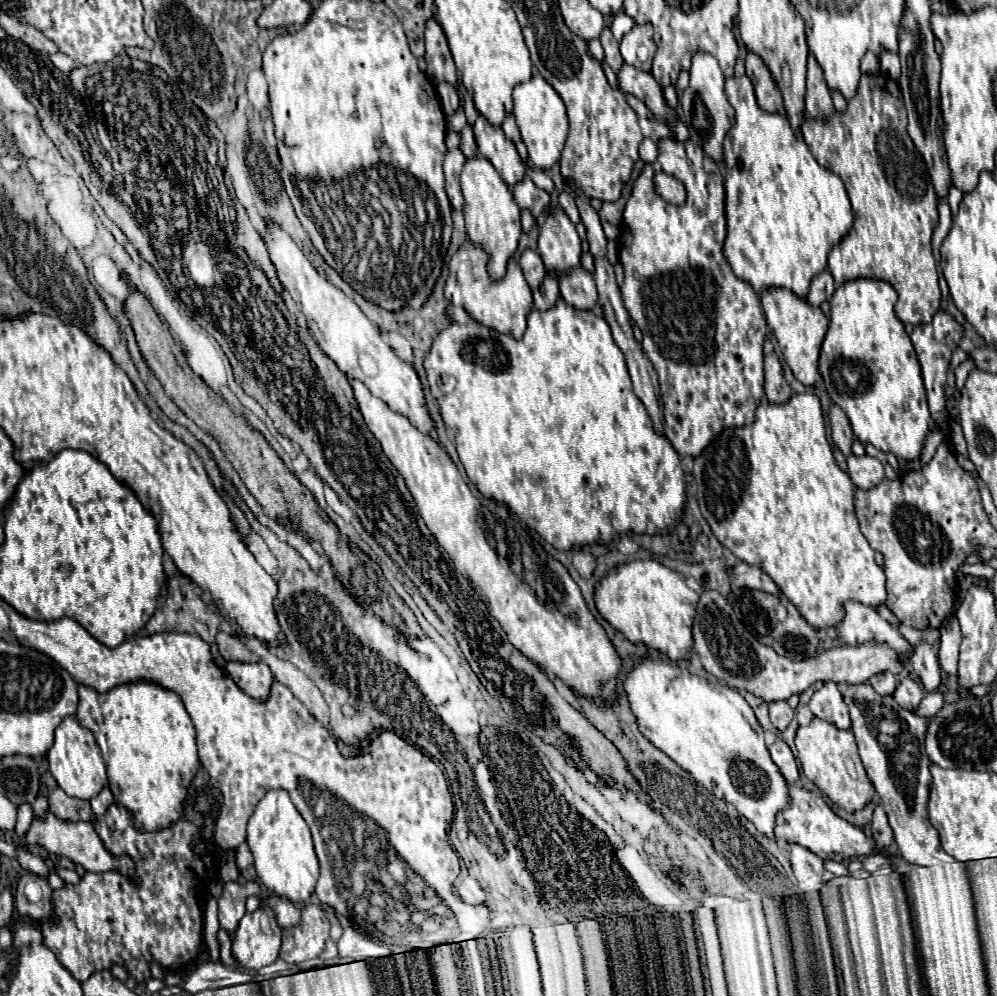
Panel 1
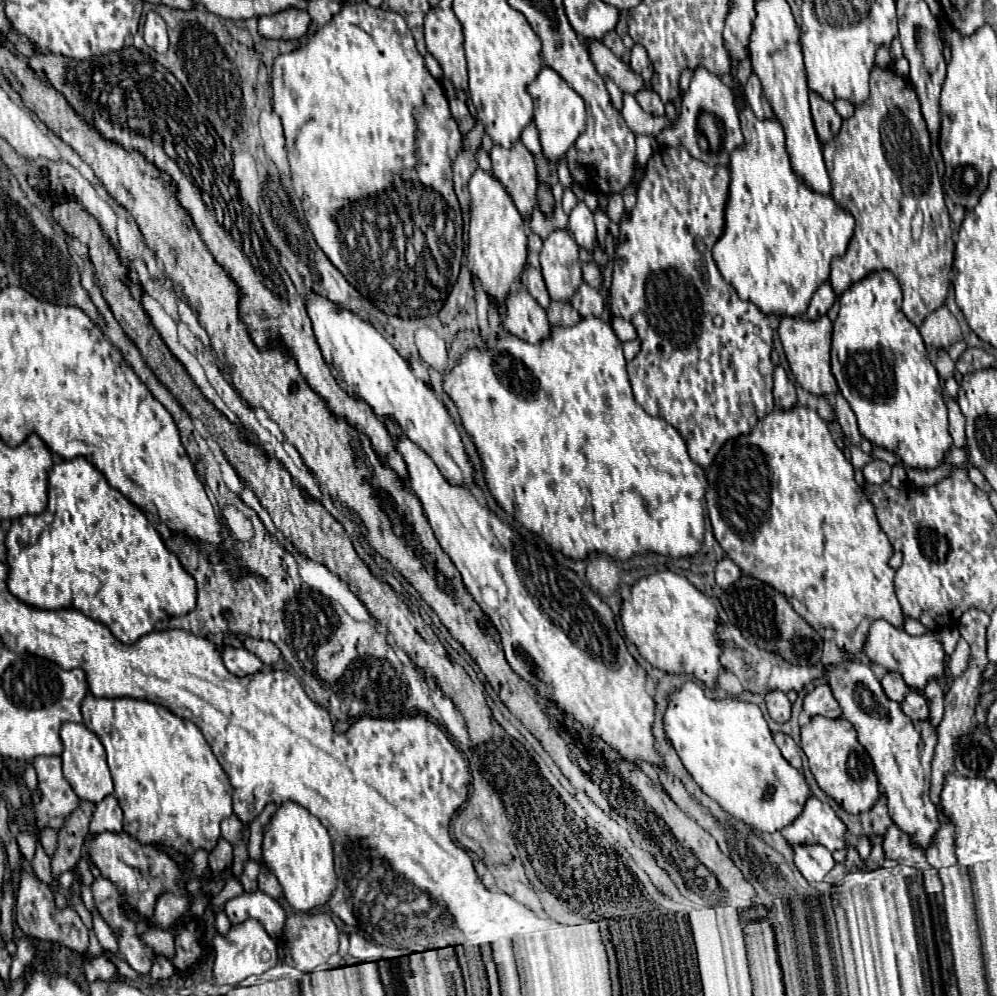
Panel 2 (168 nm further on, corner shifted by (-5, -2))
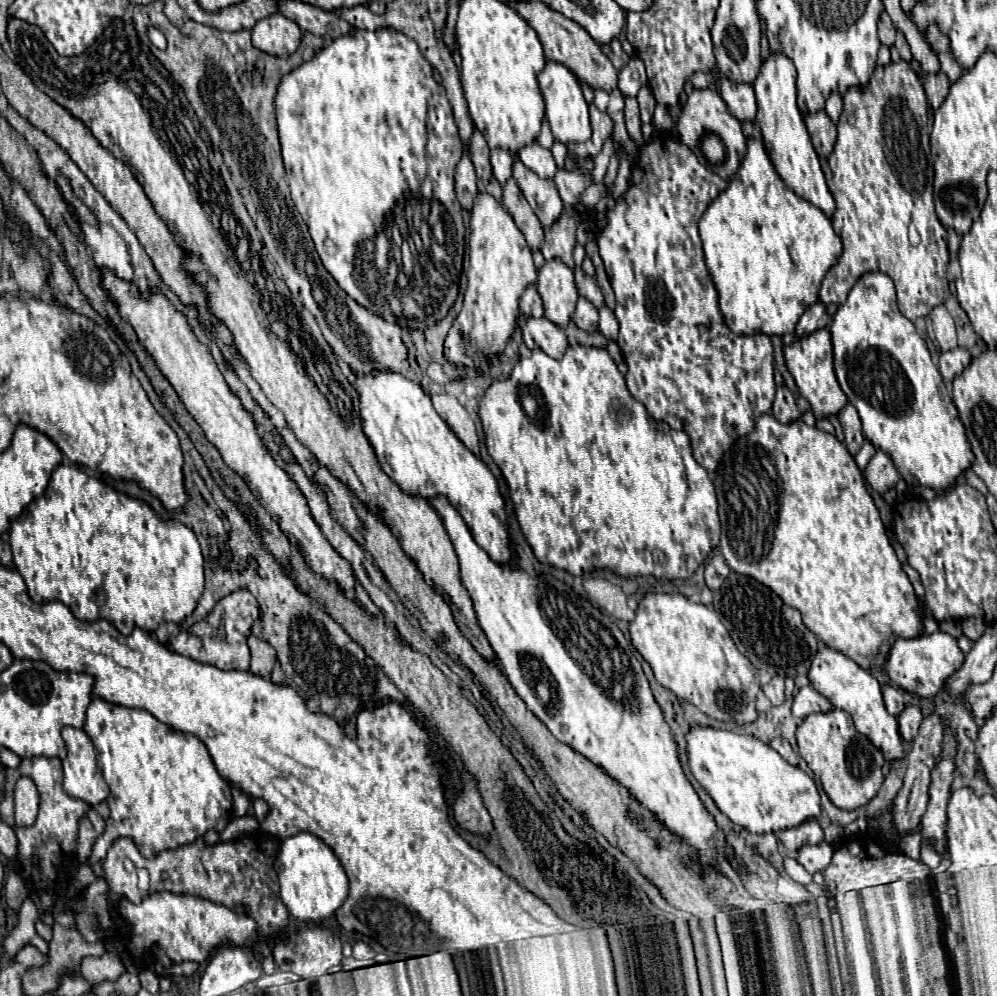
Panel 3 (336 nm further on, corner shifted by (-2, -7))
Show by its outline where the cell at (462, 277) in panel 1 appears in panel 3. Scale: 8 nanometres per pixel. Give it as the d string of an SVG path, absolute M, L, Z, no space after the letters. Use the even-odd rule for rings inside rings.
M526 318L522 326L522 342L528 348L540 348L544 350L550 358L560 358L566 348L568 340L564 334L564 328L556 326L548 318Z

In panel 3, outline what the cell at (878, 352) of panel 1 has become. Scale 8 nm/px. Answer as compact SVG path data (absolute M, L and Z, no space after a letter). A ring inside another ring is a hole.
M882 272L864 274L834 314L830 334L836 378L862 418L864 438L894 460L906 482L936 490L954 484L974 456L926 342L896 306L892 280Z

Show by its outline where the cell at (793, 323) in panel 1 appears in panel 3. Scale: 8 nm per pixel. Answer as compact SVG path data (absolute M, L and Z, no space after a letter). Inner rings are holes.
M828 328L816 330L810 336L804 336L802 340L794 338L792 344L784 344L784 358L786 358L786 366L790 374L796 380L800 394L810 402L816 418L838 414L846 406L848 398L840 390L838 380L834 376L834 368L832 368L832 340L830 340Z

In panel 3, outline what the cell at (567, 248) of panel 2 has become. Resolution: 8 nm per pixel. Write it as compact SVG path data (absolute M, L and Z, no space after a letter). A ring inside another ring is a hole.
M558 258L546 260L544 266L538 270L536 288L542 296L546 318L566 328L578 300L574 272Z

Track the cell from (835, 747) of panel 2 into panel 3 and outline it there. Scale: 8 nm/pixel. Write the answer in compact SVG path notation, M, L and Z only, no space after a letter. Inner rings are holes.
M830 710L826 714L810 714L798 726L796 740L800 756L820 780L834 806L842 810L856 810L868 804L880 790L884 780L882 768L886 760L878 748L874 748L862 734L856 732L848 712Z

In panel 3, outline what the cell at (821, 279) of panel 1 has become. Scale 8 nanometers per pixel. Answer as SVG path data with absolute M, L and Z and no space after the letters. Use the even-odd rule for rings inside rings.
M818 300L814 302L810 308L806 308L806 312L802 314L798 326L796 326L796 336L808 336L812 334L814 330L820 330L820 328L826 328L830 322L830 316L826 314L826 306Z

